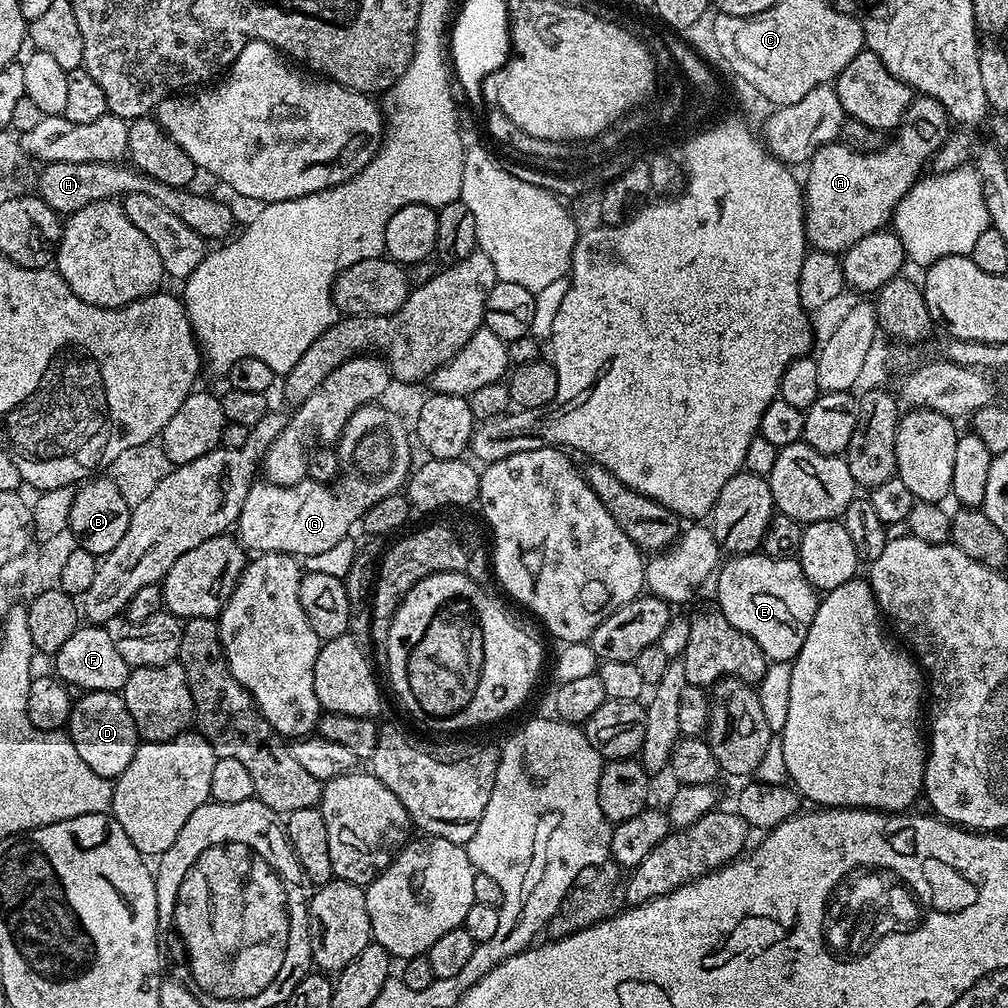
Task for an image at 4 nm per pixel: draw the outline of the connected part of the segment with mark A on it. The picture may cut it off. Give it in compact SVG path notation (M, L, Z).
M917 95L906 110L900 127L895 129L896 141L885 143L877 152L855 152L843 142L822 145L806 164L808 177L803 177L804 194L804 235L811 247L817 252L843 254L849 246L858 242L858 238L866 238L866 234L887 229L898 202L921 179L922 173L929 167L936 151L946 142L950 134L948 112L934 98Z

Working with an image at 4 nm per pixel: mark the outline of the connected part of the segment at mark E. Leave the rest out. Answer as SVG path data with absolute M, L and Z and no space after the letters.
M763 554L733 555L719 565L714 584L715 580L718 610L726 622L738 626L742 634L750 634L750 638L762 646L769 661L795 660L802 650L802 642L806 642L818 603L817 589L801 570L799 559L779 560Z

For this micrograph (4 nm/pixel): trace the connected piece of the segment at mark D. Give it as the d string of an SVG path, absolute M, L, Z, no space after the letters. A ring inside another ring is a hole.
M84 692L75 697L72 713L66 725L68 737L74 742L74 750L82 762L102 778L115 781L117 776L130 766L137 748L142 741L126 710L126 702L120 692Z

